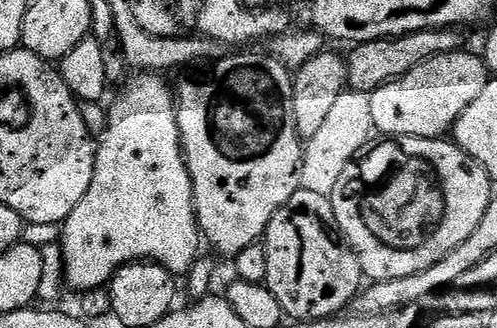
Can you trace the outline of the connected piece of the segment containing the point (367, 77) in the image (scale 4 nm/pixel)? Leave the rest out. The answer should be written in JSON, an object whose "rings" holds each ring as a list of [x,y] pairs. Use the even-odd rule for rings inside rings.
{"rings":[[[437,28],[420,30],[407,36],[393,36],[390,40],[373,40],[353,45],[346,60],[346,78],[349,87],[356,92],[375,92],[382,84],[408,74],[420,62],[433,56],[457,52],[463,47],[461,31],[458,28]]]}

